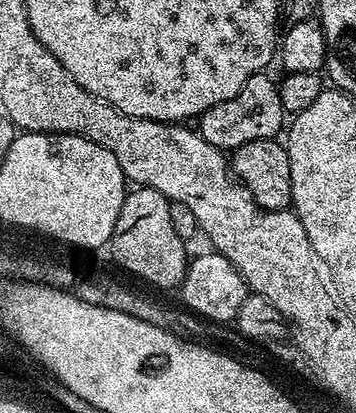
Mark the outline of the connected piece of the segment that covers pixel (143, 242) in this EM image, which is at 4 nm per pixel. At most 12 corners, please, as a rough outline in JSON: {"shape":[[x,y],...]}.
{"shape":[[139,185],[109,242],[121,268],[161,289],[185,279],[170,200]]}

